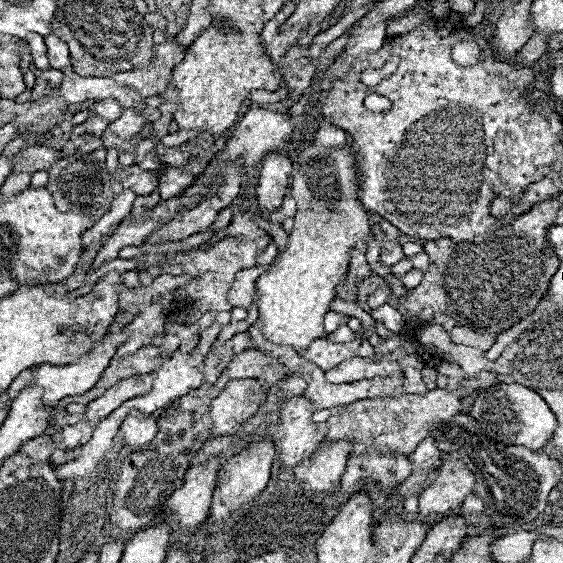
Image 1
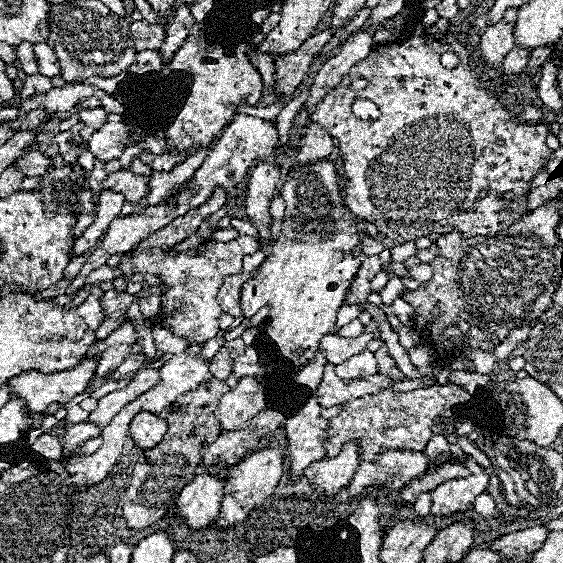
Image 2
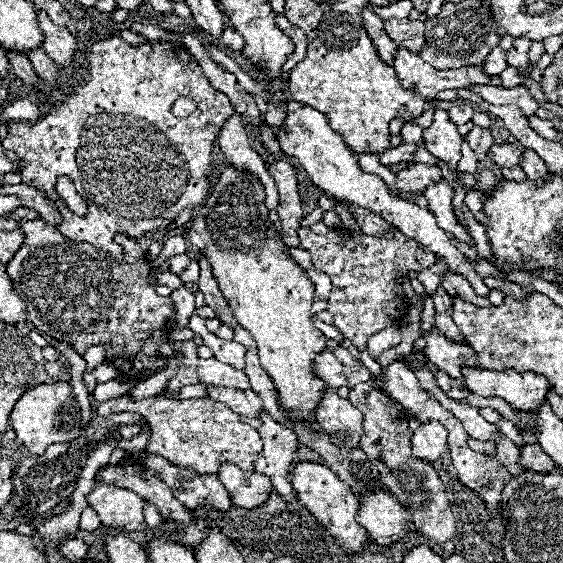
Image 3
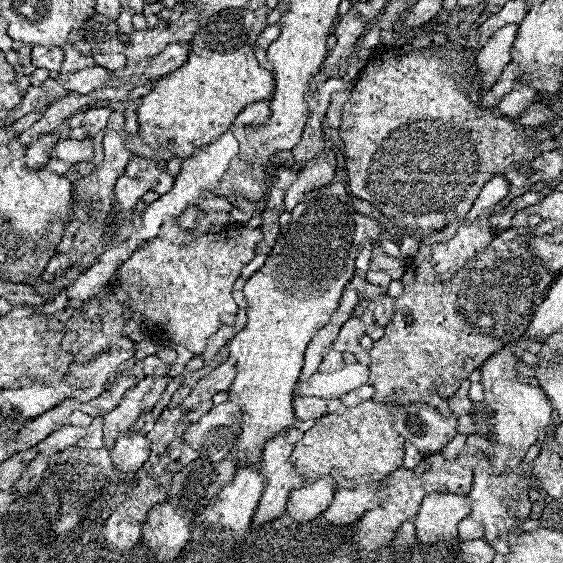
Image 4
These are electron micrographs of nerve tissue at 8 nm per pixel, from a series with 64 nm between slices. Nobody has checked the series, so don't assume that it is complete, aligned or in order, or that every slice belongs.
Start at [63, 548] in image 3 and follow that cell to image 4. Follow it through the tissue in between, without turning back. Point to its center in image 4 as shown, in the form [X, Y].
[479, 555]

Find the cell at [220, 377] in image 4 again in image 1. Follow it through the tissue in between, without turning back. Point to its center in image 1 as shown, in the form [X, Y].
[256, 363]

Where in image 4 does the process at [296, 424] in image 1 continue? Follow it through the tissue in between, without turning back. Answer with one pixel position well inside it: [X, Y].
[280, 480]

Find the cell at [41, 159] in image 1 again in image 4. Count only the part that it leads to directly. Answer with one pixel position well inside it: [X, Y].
[75, 151]

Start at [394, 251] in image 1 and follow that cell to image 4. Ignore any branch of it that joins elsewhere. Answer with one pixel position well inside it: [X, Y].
[379, 279]

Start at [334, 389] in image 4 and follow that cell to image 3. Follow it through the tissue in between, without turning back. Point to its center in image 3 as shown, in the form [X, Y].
[214, 373]

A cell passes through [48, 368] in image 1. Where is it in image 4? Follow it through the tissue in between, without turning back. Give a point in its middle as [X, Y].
[26, 404]

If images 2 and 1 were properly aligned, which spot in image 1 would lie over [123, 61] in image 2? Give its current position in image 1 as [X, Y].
[135, 55]

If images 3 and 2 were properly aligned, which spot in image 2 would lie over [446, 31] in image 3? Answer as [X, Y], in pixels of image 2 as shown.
[104, 37]

